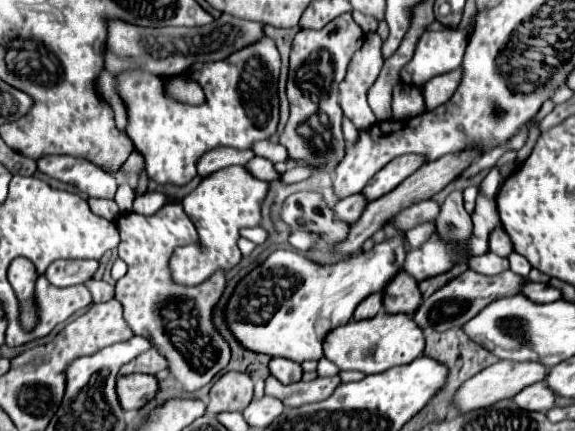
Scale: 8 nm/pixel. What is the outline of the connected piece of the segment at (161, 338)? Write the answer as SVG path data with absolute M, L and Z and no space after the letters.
M167 204L153 216L141 216L135 212L121 214L117 218L117 230L121 234L119 256L127 262L127 274L115 284L115 298L123 306L123 318L129 328L151 342L151 346L165 356L169 374L187 390L199 390L219 374L229 358L229 346L213 328L213 312L219 303L226 277L217 270L205 282L197 286L175 284L169 270L169 258L175 248L197 240L197 232L181 204Z

